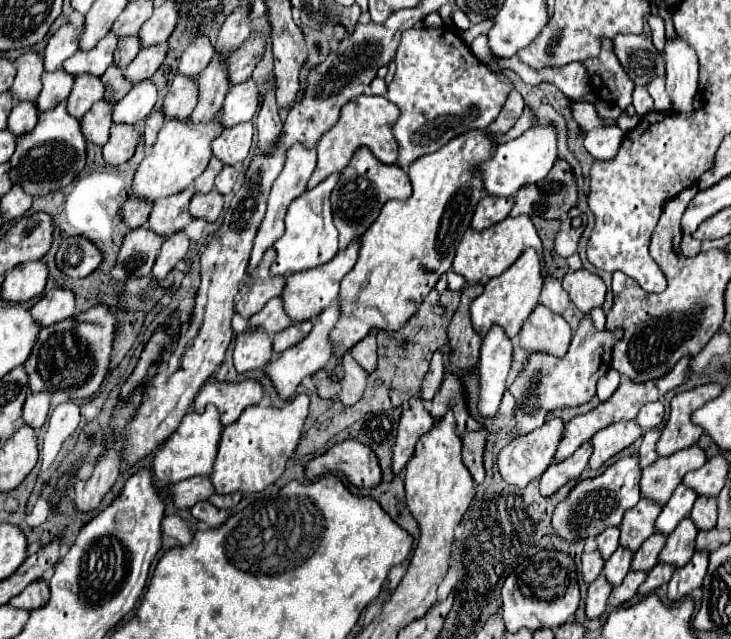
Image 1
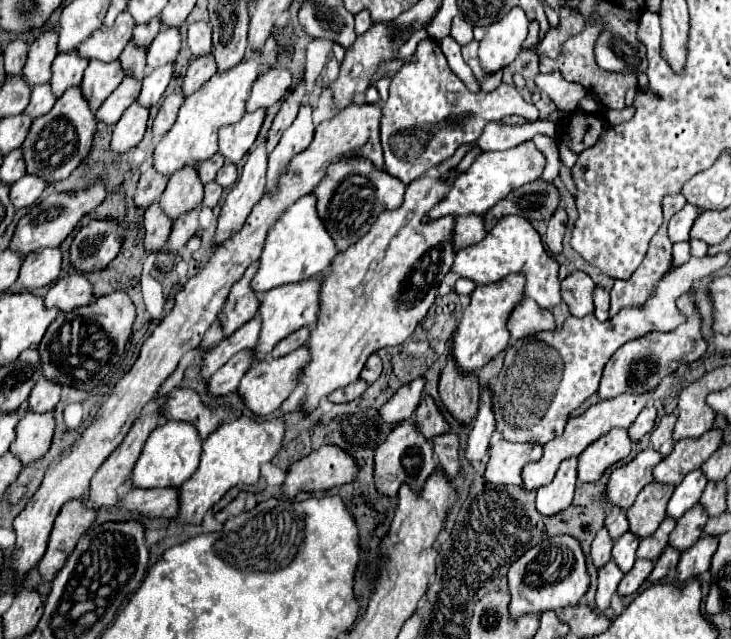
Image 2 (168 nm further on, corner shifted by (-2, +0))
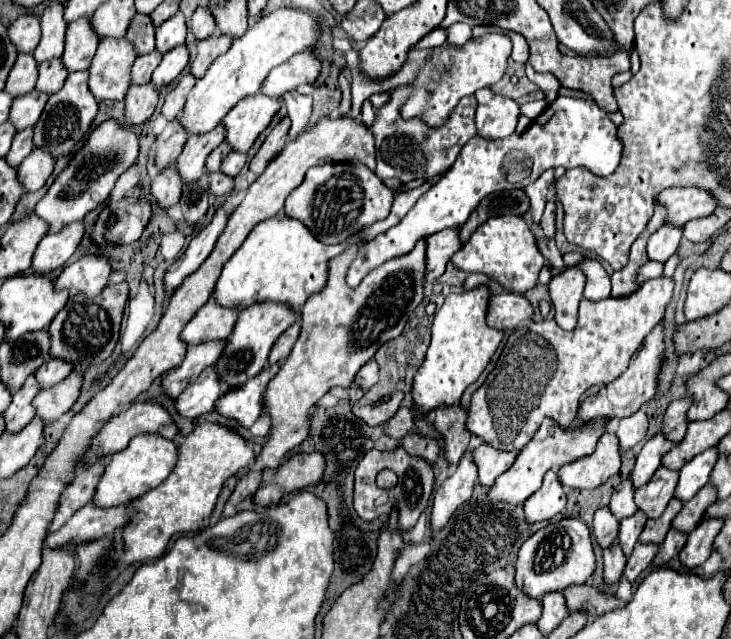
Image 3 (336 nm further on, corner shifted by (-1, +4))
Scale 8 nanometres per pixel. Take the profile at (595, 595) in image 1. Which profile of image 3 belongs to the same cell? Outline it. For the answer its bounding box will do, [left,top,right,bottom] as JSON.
[604,540,626,584]

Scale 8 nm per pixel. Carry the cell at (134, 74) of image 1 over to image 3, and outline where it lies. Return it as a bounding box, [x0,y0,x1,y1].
[156,12,186,54]

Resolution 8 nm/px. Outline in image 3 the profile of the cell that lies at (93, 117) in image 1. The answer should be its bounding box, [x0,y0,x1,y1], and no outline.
[132,50,162,84]

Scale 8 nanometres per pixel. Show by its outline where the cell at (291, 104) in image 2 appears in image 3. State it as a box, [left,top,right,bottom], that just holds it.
[250,118,290,174]

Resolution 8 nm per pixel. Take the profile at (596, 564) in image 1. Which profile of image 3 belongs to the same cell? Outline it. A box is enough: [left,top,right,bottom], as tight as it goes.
[592,508,620,548]

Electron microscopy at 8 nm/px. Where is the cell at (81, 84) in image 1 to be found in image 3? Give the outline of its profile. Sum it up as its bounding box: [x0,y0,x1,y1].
[90,36,138,100]

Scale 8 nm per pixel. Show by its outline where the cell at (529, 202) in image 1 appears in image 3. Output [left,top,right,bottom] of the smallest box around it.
[460,190,530,244]

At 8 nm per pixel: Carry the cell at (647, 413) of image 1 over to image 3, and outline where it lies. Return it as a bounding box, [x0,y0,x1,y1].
[616,410,648,450]

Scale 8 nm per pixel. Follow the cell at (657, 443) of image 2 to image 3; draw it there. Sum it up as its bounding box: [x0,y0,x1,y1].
[664,398,692,442]

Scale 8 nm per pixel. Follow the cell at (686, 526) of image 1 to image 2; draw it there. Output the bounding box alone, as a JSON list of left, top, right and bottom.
[669,504,707,552]

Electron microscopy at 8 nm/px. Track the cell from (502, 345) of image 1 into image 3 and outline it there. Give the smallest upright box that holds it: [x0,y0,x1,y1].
[430,454,478,530]

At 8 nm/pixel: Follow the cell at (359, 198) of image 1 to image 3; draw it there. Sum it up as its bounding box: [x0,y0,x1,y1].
[284,164,394,244]

